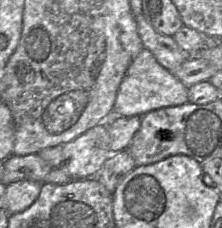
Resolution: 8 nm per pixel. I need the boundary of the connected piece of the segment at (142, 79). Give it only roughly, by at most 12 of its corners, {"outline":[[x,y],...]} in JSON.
{"outline":[[143,48],[113,114],[143,116],[188,103],[188,87]]}

